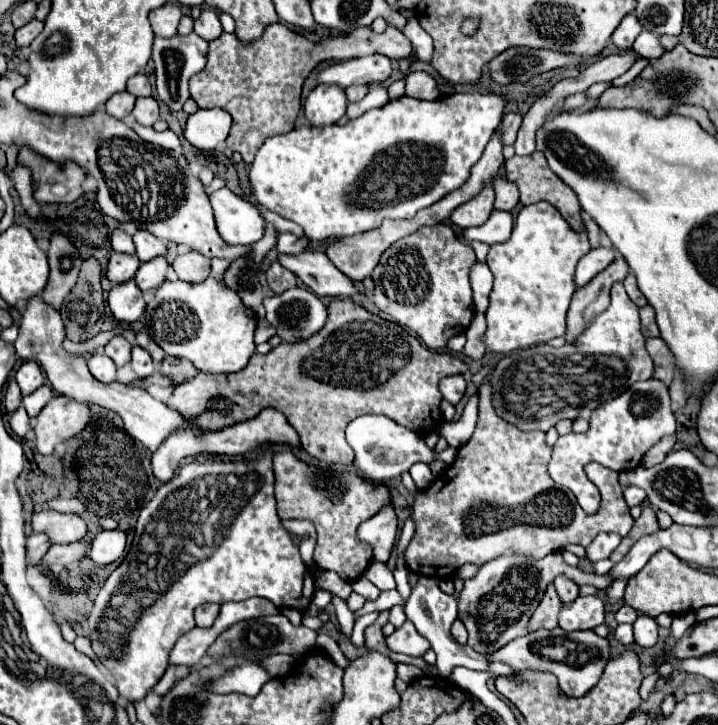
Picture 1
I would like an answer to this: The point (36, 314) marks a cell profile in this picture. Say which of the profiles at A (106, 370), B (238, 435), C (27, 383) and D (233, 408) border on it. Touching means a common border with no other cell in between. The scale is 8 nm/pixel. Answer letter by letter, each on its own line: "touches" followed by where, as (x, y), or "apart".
A: touches (94, 376)
B: touches (169, 434)
C: touches (40, 367)
D: touches (180, 413)

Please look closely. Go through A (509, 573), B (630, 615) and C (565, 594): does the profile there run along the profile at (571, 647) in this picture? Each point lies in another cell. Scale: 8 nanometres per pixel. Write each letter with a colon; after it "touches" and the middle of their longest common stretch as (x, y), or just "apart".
A: touches (507, 643)
B: apart
C: apart

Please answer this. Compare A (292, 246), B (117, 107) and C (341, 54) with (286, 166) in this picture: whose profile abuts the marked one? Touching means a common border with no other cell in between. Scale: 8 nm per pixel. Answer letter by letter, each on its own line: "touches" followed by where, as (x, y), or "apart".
A: touches (309, 238)
B: apart
C: touches (264, 142)

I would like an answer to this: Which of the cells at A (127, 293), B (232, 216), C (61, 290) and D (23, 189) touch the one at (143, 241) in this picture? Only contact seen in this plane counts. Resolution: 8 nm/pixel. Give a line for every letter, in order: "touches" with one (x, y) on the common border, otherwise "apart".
A: apart
B: apart
C: apart
D: apart

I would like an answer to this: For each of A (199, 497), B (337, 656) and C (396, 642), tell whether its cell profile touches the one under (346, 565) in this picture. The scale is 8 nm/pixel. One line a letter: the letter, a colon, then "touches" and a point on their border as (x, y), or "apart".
A: touches (274, 489)
B: apart
C: apart

